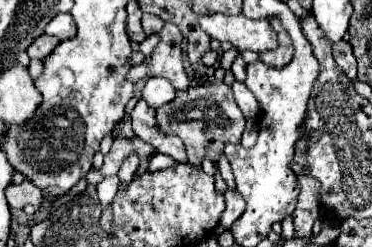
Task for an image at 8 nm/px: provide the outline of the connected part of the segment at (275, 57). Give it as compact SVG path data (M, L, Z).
M270 17L268 21L274 25L274 31L278 33L278 47L272 49L272 51L262 53L262 61L264 61L266 65L270 65L270 67L280 69L280 67L284 67L286 63L290 63L290 59L292 59L292 55L294 55L294 47L292 47L290 35L284 31L284 27L280 25L280 21L274 19L274 17Z

